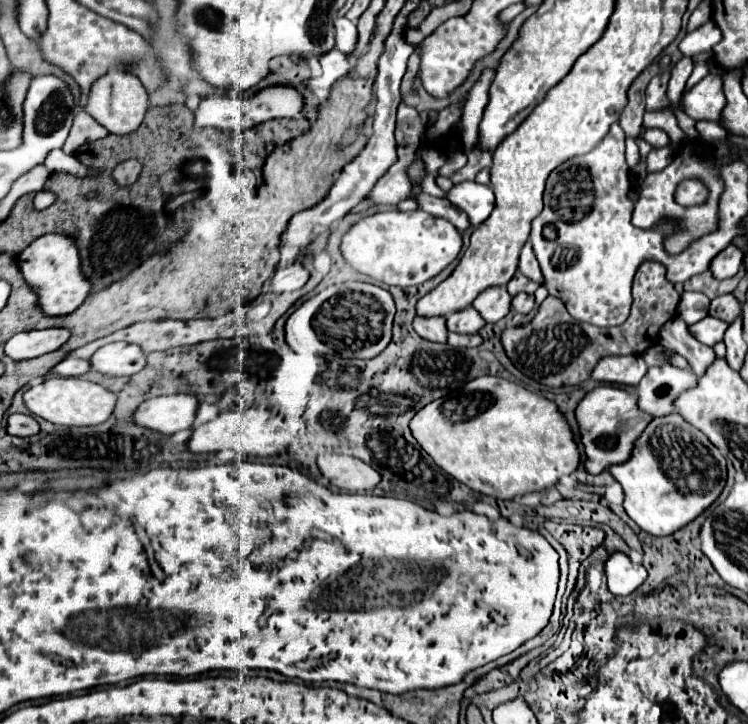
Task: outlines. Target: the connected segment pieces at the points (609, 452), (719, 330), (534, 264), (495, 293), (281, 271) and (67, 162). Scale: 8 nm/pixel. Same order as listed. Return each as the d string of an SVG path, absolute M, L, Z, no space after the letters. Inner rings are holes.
M602 384L594 388L592 392L588 392L578 402L574 414L578 422L580 442L584 444L584 452L586 452L584 468L590 474L600 474L604 468L612 464L626 462L634 448L634 440L644 430L644 426L652 420L652 416L638 410L634 394L626 392L624 388L610 386L610 384Z
M708 316L708 318L692 324L692 326L690 326L690 332L692 332L702 344L714 346L714 344L718 344L718 342L724 340L726 326L730 326L730 324L728 324L728 322L720 322L718 318Z
M530 242L522 248L518 270L520 270L526 278L530 278L530 280L534 280L534 282L538 282L538 284L544 284L544 278L542 278L542 272L540 272L540 266L538 266L538 260L536 260L536 256L534 256L534 252L532 252Z
M494 286L484 290L476 300L474 300L474 308L478 310L478 314L488 322L494 324L498 320L502 320L508 312L510 312L510 300L512 296L508 294L506 286Z
M292 264L288 268L278 268L276 274L272 276L272 284L270 284L270 292L274 294L282 294L282 292L294 292L298 288L302 288L308 280L308 270L302 268L300 264Z
M62 149L52 150L46 157L44 165L51 174L56 172L66 172L84 178L87 176L96 176L98 171L83 165L74 155L68 155Z

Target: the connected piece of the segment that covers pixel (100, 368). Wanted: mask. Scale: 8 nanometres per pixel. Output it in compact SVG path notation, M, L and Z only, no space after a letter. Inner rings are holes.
M114 342L98 348L90 358L90 370L104 376L132 376L146 364L146 354L128 342Z

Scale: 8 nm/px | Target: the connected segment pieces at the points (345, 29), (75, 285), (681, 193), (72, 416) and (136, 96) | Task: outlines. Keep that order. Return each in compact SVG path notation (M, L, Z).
M338 16L336 22L334 22L334 30L336 30L336 48L346 56L354 54L354 48L356 48L356 42L358 42L356 24L346 20L344 16Z
M46 234L32 242L22 254L16 258L18 268L26 280L26 284L36 292L38 306L48 316L64 316L78 308L90 292L90 282L84 280L80 272L80 258L74 242L60 234Z
M692 178L692 180L682 180L680 184L678 184L678 190L676 190L676 202L680 204L680 206L694 206L694 204L704 204L706 202L706 198L708 198L708 188L700 182L700 180L696 180L696 178Z
M50 376L24 392L24 404L32 416L48 420L56 426L96 426L110 418L116 404L116 396L84 378Z
M112 72L98 78L90 90L90 98L86 106L86 112L94 120L98 120L108 132L120 134L120 136L134 132L142 124L146 110L148 110L148 94L142 82L136 76L124 74L124 72Z

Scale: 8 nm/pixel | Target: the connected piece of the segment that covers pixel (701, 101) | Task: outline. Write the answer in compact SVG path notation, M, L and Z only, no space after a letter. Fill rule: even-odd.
M709 74L683 95L684 112L695 121L708 120L718 122L722 108L726 106L722 77Z

